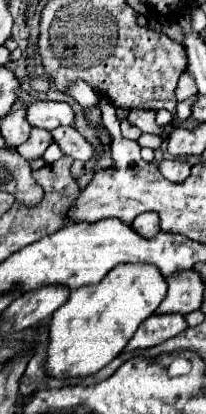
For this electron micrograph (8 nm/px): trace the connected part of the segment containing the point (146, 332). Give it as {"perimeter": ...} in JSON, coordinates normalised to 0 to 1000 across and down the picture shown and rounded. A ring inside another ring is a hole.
{"perimeter":[[[743,758],[723,763],[655,802],[655,812],[626,821],[597,850],[646,850],[684,841],[762,836],[859,807],[879,807],[908,792],[908,778],[879,758]]]}

